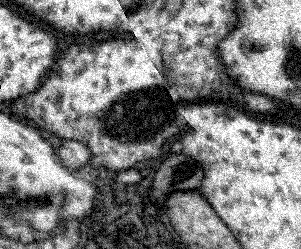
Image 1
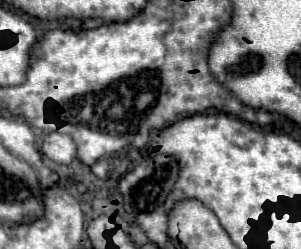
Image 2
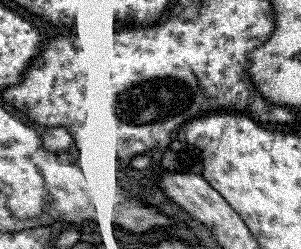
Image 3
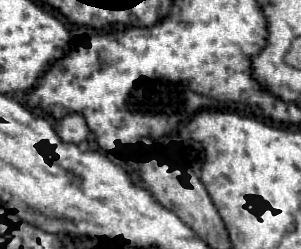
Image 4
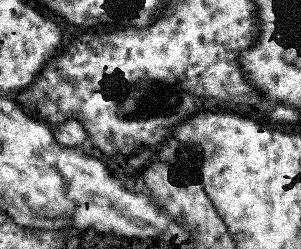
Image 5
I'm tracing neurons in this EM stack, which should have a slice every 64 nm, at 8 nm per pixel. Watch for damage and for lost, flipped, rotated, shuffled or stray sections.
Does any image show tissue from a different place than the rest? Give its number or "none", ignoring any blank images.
none

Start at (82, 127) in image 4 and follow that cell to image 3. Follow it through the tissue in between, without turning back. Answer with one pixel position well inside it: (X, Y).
(55, 140)

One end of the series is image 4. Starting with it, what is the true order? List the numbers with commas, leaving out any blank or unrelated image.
4, 5, 3, 1, 2

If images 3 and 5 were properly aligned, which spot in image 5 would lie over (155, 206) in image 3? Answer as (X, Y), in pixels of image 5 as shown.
(141, 206)

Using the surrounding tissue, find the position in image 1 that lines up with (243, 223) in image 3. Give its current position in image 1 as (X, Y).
(231, 235)

